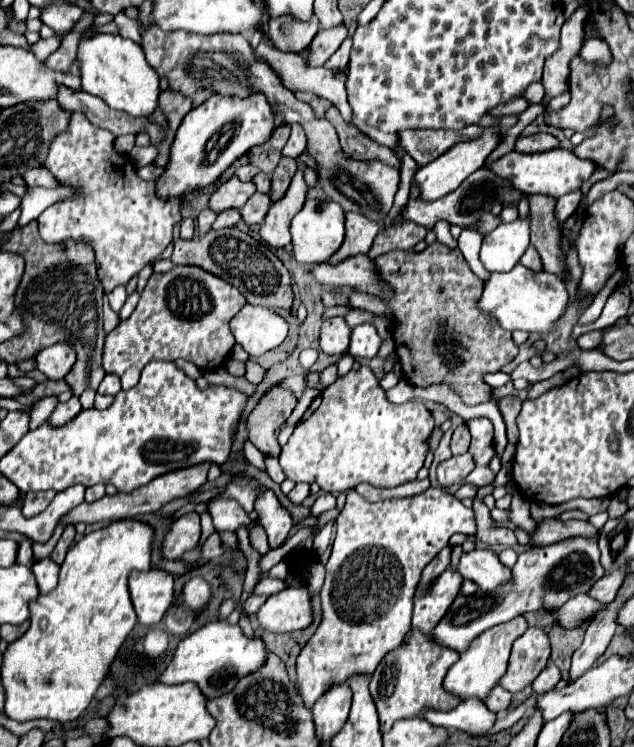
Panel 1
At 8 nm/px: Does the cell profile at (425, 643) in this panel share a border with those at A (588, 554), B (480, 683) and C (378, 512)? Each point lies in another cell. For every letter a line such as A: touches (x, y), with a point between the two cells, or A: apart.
A: touches (443, 645)
B: touches (444, 678)
C: touches (383, 657)

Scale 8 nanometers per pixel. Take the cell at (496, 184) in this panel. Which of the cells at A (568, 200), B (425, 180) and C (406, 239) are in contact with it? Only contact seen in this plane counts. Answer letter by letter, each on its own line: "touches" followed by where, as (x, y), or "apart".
A: apart
B: touches (447, 193)
C: touches (417, 223)

